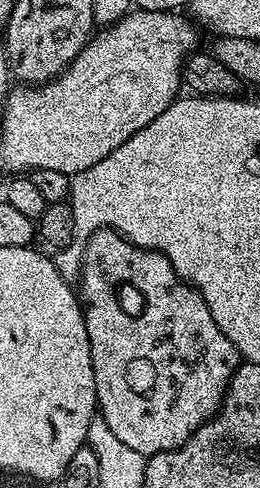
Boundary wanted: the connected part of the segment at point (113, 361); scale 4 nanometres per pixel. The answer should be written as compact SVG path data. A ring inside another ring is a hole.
M101 228L85 240L81 284L80 303L86 319L88 346L92 350L100 419L108 422L108 430L112 430L124 446L147 458L184 446L184 442L209 422L222 405L226 388L240 363L236 346L232 346L224 330L216 326L208 302L204 302L192 285L179 278L167 256L136 246L113 228ZM121 284L135 288L142 295L142 309L138 313L129 312L122 305L117 292Z

